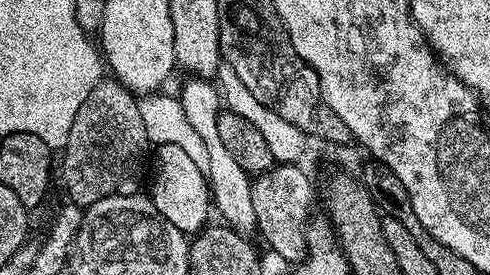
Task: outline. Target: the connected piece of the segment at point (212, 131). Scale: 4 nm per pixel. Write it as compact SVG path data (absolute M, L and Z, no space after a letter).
M188 78L184 89L180 92L179 111L186 114L186 122L198 130L198 136L202 138L208 154L208 166L206 169L207 180L211 187L211 199L214 201L215 211L220 211L219 219L227 227L241 234L252 234L257 231L254 218L254 202L250 198L252 193L252 180L249 173L234 162L230 154L226 154L226 146L222 146L222 138L218 138L218 118L222 111L222 96L217 85L208 78Z

